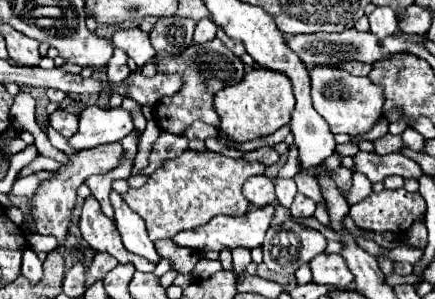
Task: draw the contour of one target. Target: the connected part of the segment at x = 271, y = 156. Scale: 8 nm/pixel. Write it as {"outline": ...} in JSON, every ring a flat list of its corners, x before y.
{"outline":[[259,148,259,150,247,152,243,158,245,160,265,160,265,164,269,164,269,166,279,162,279,154,273,148]]}

